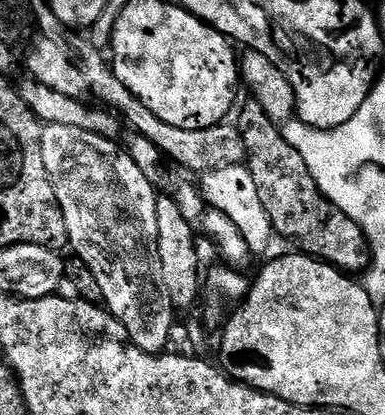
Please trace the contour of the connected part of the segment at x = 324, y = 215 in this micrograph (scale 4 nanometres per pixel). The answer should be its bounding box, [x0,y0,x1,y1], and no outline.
[235,100,367,275]

